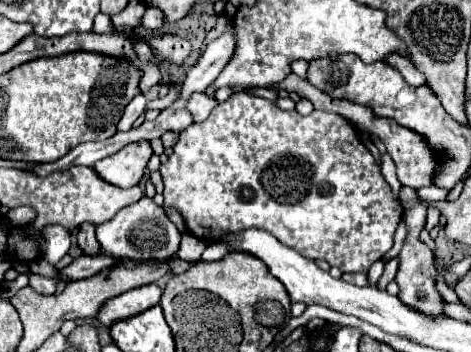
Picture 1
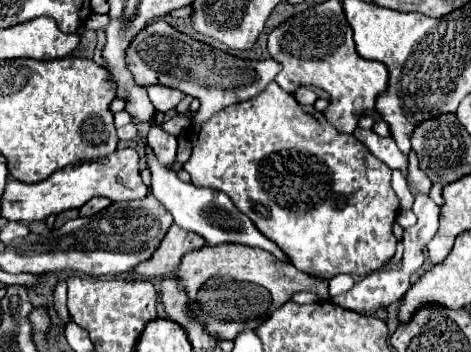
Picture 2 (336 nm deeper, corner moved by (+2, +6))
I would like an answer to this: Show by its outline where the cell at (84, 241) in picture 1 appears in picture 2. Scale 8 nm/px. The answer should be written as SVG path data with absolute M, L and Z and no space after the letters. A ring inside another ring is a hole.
M91 198L83 208L81 208L81 216L89 216L89 214L97 214L99 210L107 208L111 202L107 198Z

